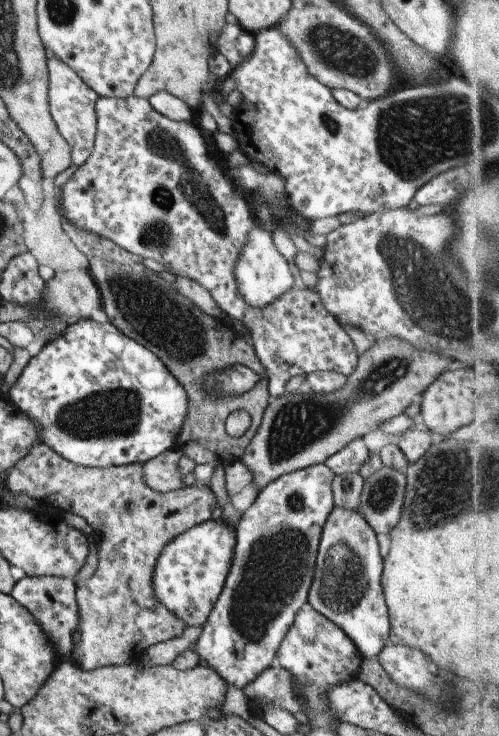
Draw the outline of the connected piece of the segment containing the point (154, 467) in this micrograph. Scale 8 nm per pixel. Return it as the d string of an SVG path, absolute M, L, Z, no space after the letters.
M171 448L144 462L142 464L143 484L157 493L179 494L183 488L183 477L177 470L181 455L179 448Z

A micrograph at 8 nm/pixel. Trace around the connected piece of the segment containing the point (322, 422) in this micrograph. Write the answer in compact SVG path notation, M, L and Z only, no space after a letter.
M391 337L370 341L370 347L358 356L353 372L346 376L342 387L335 392L315 394L306 391L289 394L282 392L280 397L268 401L258 429L251 437L241 462L250 468L252 482L255 482L260 490L283 473L323 463L323 459L341 450L347 443L361 439L367 432L380 430L383 421L403 413L413 402L415 395L421 395L437 377L448 371L450 363L453 362L448 356L435 351L420 351L412 347L412 344L405 343L403 339Z

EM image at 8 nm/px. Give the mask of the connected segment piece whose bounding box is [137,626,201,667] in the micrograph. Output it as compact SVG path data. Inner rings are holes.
M186 626L181 636L151 645L137 663L142 667L170 665L178 654L188 650L189 646L193 646L200 630L201 626Z

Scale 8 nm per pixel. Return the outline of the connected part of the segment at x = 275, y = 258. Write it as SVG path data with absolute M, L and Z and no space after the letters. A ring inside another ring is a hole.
M259 226L251 229L233 266L236 293L252 307L265 307L291 286L298 284L298 280L294 280L297 277L289 270L286 258L277 252L270 236Z

